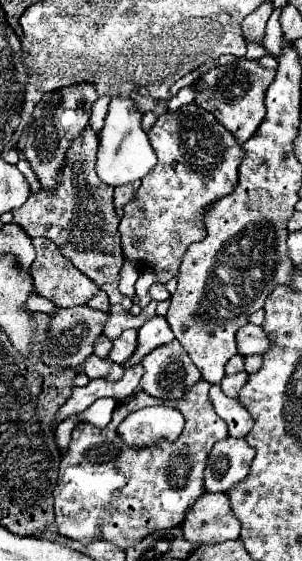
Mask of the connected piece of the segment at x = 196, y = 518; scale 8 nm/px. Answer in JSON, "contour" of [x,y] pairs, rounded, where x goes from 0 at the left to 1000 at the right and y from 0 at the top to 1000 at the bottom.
{"contour":[[[679,879],[606,929],[606,954],[646,971],[791,961],[798,929],[772,918],[745,879]]]}

